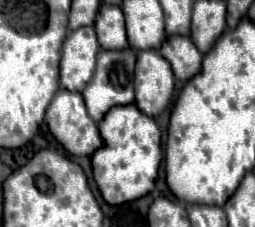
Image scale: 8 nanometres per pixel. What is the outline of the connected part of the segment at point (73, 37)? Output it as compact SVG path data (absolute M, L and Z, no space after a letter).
M80 27L66 35L60 57L60 85L68 91L84 91L96 65L100 43L94 27Z

